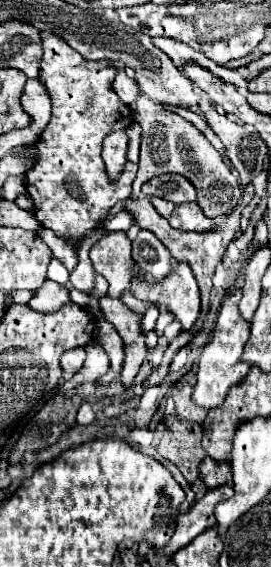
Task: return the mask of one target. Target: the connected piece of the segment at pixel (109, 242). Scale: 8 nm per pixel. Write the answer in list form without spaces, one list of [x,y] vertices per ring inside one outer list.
[[[111,231],[107,233],[103,239],[99,239],[93,249],[89,253],[91,261],[93,261],[93,269],[95,273],[101,273],[95,277],[95,291],[91,291],[91,297],[103,297],[103,295],[108,295],[111,298],[120,298],[121,293],[125,289],[129,289],[133,277],[137,279],[143,279],[141,277],[141,271],[137,267],[137,263],[133,263],[131,259],[131,239],[127,237],[125,231]]]

